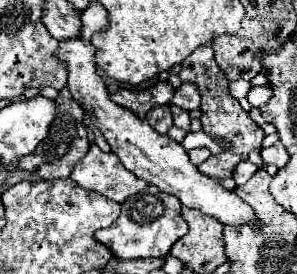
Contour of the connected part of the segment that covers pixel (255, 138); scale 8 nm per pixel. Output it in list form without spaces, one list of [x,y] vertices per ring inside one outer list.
[[[203,45],[199,47],[195,53],[191,53],[185,61],[183,61],[183,69],[179,73],[181,81],[191,81],[199,87],[201,91],[201,123],[203,123],[203,131],[209,133],[211,137],[221,137],[221,139],[227,139],[233,143],[233,149],[217,155],[217,157],[209,157],[207,161],[203,161],[199,165],[199,171],[213,177],[213,179],[229,179],[233,177],[233,167],[239,163],[239,161],[245,161],[247,155],[253,151],[253,149],[261,149],[261,141],[265,137],[263,129],[259,125],[253,123],[253,119],[249,117],[249,113],[245,113],[239,105],[239,101],[235,101],[229,91],[227,91],[227,85],[229,81],[225,79],[223,71],[217,67],[217,63],[213,61],[213,49],[209,45]]]

